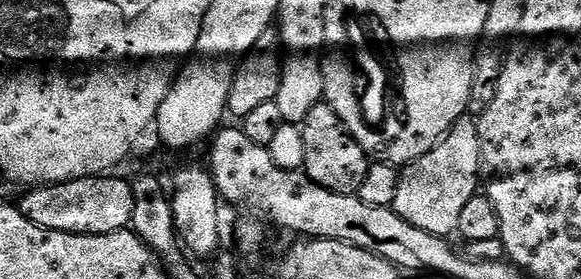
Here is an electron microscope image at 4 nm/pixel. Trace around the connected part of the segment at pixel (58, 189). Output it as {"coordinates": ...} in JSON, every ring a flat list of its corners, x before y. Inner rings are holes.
{"coordinates":[[114,174,85,176,63,184,43,184,23,192,26,193,22,201,17,201,17,208,28,222,36,222,36,226,44,226,44,230,99,236,130,228,134,190,129,183,117,180]]}

